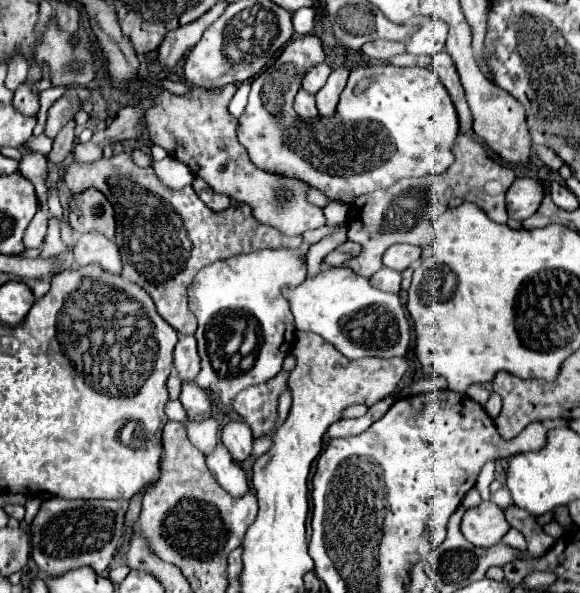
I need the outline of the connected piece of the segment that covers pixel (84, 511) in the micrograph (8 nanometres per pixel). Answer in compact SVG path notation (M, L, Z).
M50 498L42 502L40 512L36 514L30 532L32 532L32 558L38 564L42 572L48 572L50 576L58 576L60 572L66 572L70 568L80 568L80 566L90 566L98 574L106 572L112 564L112 558L116 554L118 542L124 536L124 514L126 514L128 502L116 502L116 500L94 500L94 502L84 502L84 500L64 500L64 498Z

